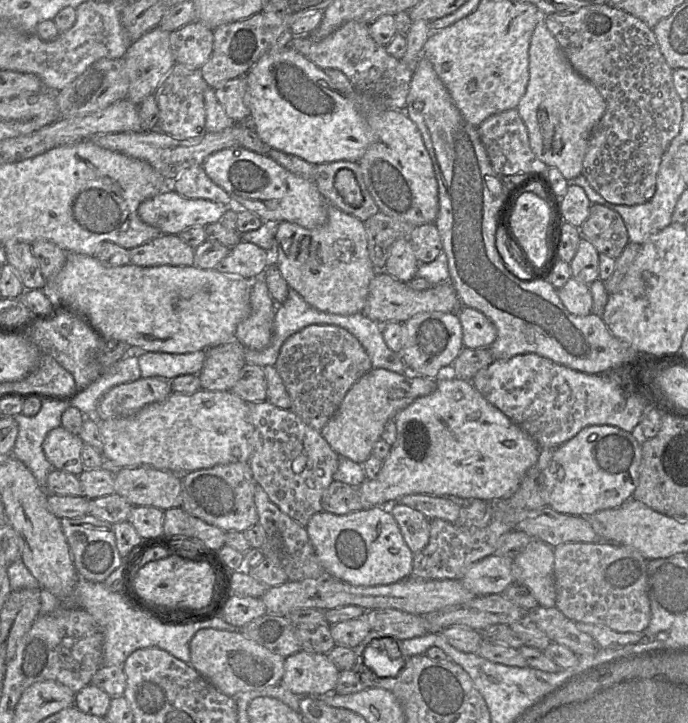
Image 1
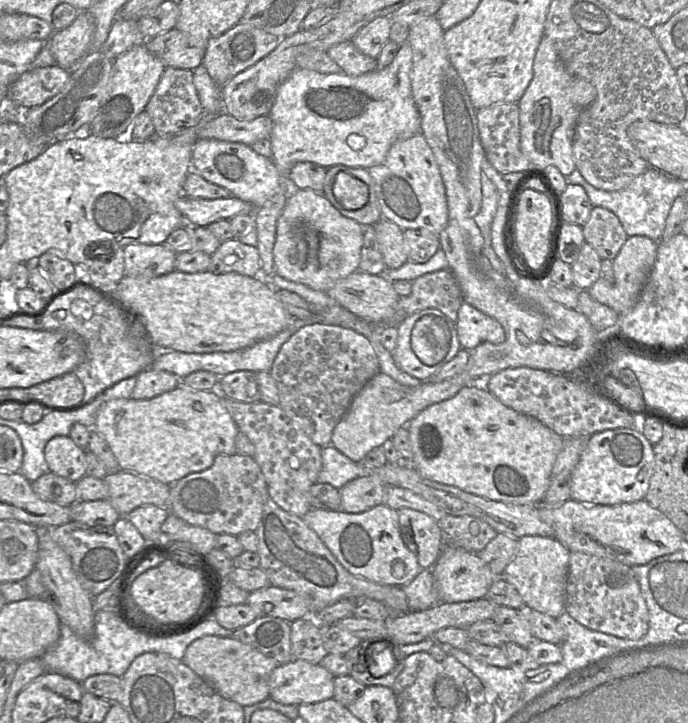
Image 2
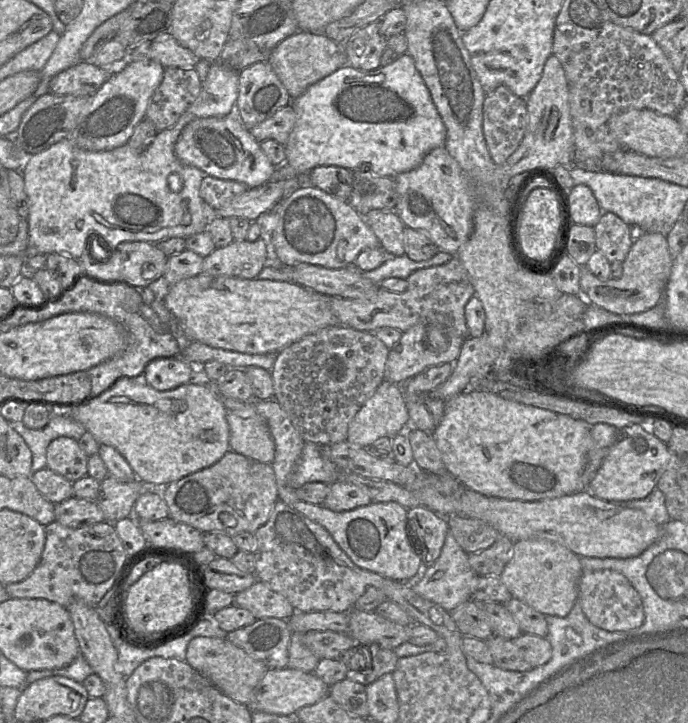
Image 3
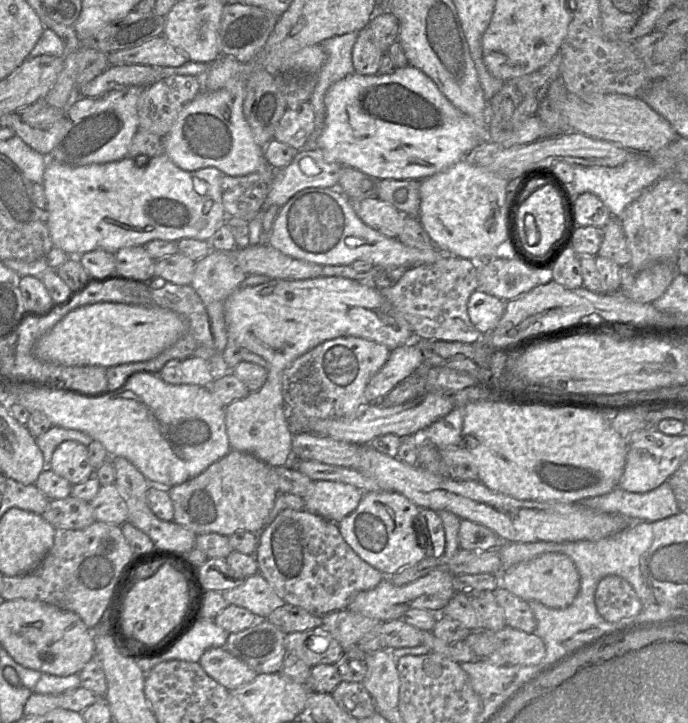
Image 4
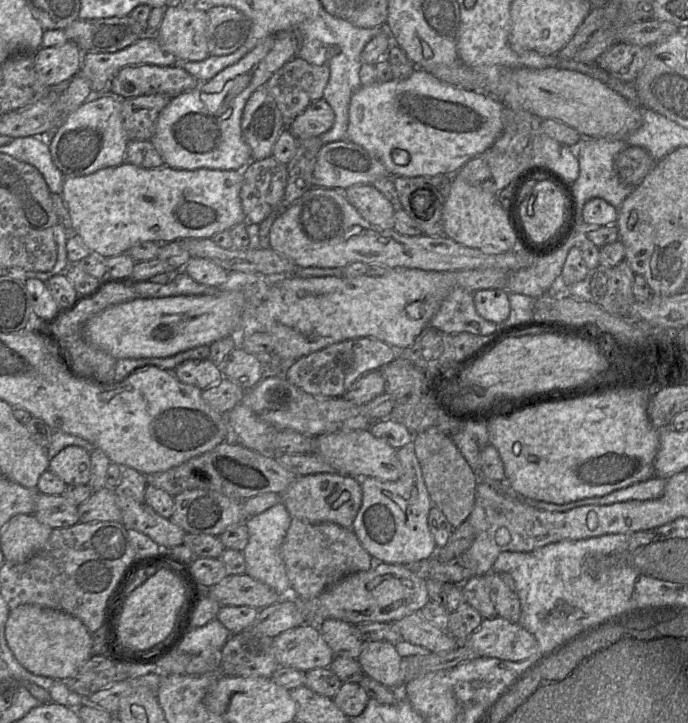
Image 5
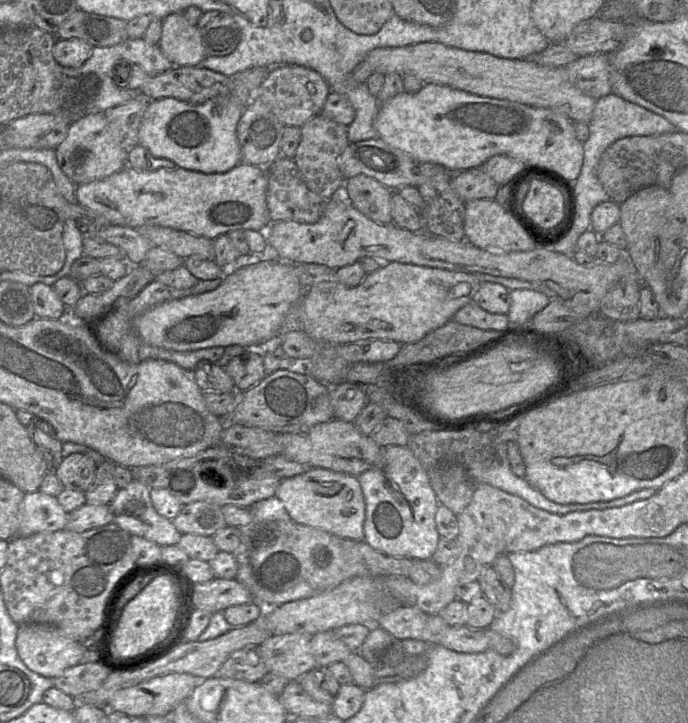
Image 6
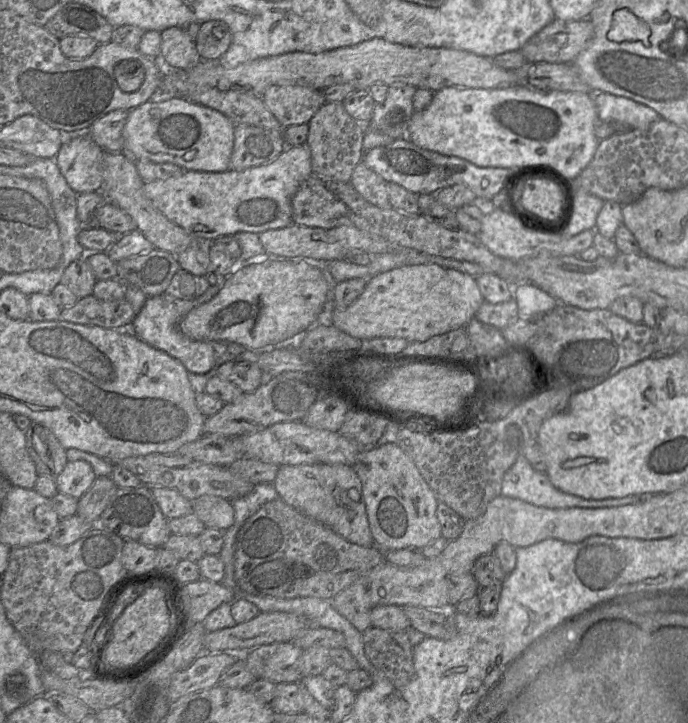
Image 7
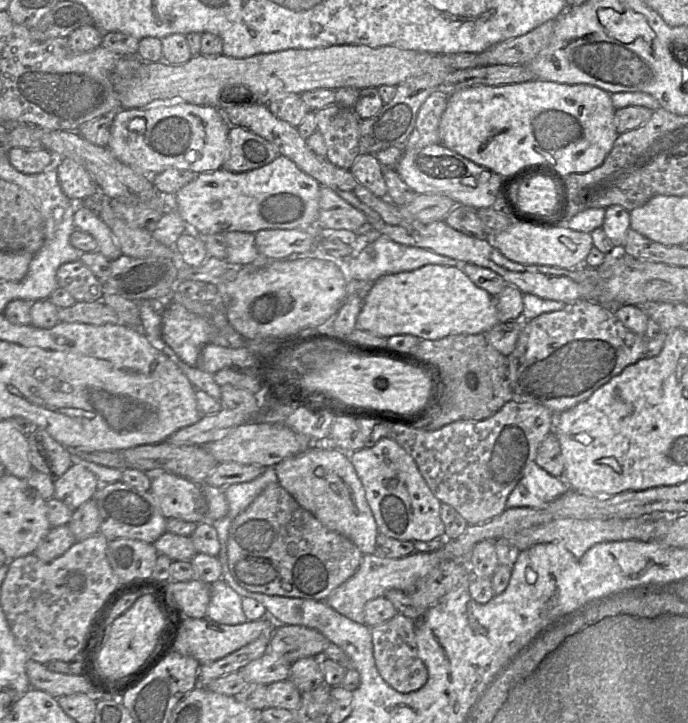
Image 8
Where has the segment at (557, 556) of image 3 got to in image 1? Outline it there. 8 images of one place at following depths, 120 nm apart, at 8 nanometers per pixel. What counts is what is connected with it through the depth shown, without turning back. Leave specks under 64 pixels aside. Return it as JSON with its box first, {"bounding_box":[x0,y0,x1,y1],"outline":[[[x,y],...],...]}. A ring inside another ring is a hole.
{"bounding_box":[512,539,556,606],"outline":[[[534,539],[513,559],[512,574],[515,584],[527,587],[539,606],[556,605],[556,588],[553,573],[554,548]]]}

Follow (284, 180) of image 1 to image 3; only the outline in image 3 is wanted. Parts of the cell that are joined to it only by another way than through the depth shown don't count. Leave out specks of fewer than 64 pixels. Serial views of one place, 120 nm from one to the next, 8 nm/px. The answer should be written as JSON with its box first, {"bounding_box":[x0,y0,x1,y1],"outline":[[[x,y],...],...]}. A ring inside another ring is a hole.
{"bounding_box":[174,112,277,189],"outline":[[[235,112],[224,117],[198,118],[189,122],[182,129],[174,151],[183,163],[195,166],[215,178],[244,183],[249,189],[269,181],[277,168]]]}

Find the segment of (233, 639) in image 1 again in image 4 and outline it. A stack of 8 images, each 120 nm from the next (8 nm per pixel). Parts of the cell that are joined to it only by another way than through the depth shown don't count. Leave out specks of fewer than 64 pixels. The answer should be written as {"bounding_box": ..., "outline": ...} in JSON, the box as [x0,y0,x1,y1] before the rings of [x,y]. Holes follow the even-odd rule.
{"bounding_box":[199,647,257,691],"outline":[[[223,647],[207,649],[199,664],[211,678],[229,691],[251,682],[257,676],[251,667]]]}

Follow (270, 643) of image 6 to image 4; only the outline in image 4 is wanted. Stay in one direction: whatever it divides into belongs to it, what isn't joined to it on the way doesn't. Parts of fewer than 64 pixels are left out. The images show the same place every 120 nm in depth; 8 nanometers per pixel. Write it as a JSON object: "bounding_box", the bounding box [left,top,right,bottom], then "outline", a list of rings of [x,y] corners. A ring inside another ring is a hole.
{"bounding_box":[285,626,344,667],"outline":[[[322,626],[286,634],[285,647],[287,653],[293,653],[311,667],[334,665],[344,652],[340,643]]]}

